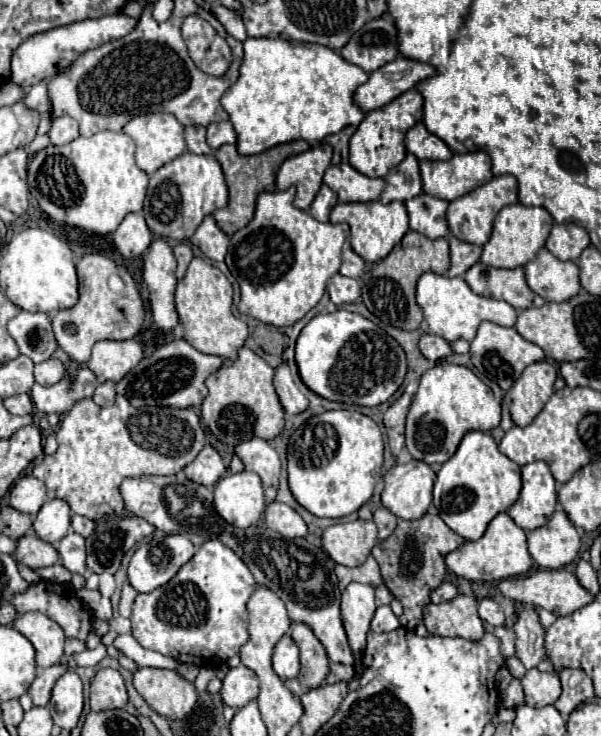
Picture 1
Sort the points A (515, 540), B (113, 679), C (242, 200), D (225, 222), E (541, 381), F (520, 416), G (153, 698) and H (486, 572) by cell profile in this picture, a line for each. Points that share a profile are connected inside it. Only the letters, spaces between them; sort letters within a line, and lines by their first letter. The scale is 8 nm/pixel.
A H
B
C D
E F
G

